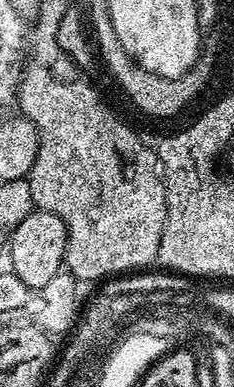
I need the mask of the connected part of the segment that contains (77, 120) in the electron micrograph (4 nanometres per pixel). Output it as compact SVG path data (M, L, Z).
M26 66L22 73L21 83L18 85L16 106L21 106L20 114L35 125L39 137L39 153L35 157L35 165L31 165L27 182L29 192L33 198L33 206L39 211L55 213L63 221L67 229L67 249L65 250L64 270L71 272L78 281L85 279L108 280L110 277L120 276L122 273L133 273L138 269L145 269L148 263L157 263L159 253L159 241L163 233L163 221L165 220L165 180L161 178L159 164L152 146L148 147L103 100L97 96L93 87L88 87L85 81L68 83L67 81L54 78L52 70L48 66Z

